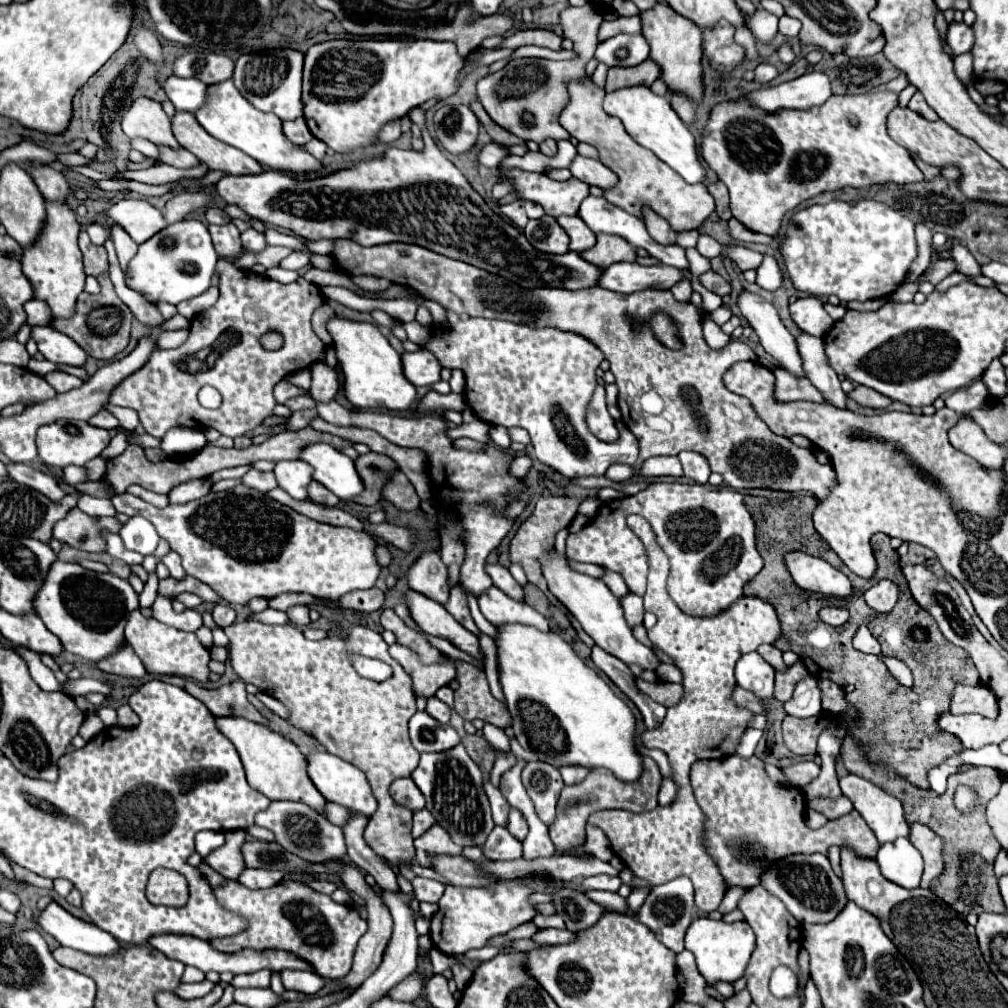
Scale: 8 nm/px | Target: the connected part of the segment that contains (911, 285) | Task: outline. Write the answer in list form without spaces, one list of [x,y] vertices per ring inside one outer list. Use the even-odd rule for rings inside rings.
[[[906,282],[902,284],[890,298],[890,302],[893,303],[905,303],[913,301],[914,294],[916,294],[916,282]]]

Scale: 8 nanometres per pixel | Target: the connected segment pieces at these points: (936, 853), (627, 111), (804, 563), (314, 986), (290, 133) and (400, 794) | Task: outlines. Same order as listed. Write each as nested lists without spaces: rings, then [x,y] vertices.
[[[914,822],[910,842],[920,850],[922,858],[924,858],[924,874],[922,874],[920,888],[930,888],[934,878],[938,878],[944,870],[944,860],[942,860],[944,840],[926,824]]]
[[[646,86],[636,88],[622,88],[616,92],[606,94],[604,98],[604,110],[616,118],[622,120],[626,132],[644,148],[654,152],[662,162],[666,162],[674,172],[678,172],[686,182],[698,184],[706,178],[706,168],[700,162],[696,140],[690,134],[690,130],[684,126],[684,122],[678,118],[678,114],[672,110],[668,98],[656,96]]]
[[[790,552],[786,556],[786,564],[790,566],[794,582],[804,590],[840,598],[852,594],[850,580],[822,558],[808,556],[802,552]]]
[[[284,970],[282,974],[282,984],[286,990],[298,990],[304,994],[316,994],[322,986],[324,980],[320,976],[314,976],[314,972],[302,972],[302,970]]]
[[[304,118],[284,122],[284,134],[286,134],[286,138],[290,138],[296,144],[306,144],[312,140],[312,134],[310,134]]]
[[[412,778],[394,780],[390,786],[390,794],[398,804],[402,804],[410,810],[420,810],[424,806],[424,796],[422,796],[422,792],[418,792],[418,786],[414,784]]]

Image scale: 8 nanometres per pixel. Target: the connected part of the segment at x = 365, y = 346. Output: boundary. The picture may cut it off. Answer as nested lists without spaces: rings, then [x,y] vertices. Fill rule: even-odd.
[[[332,318],[328,322],[328,332],[332,334],[338,364],[344,374],[344,394],[354,406],[370,410],[382,408],[380,412],[404,412],[412,408],[412,404],[418,400],[416,386],[404,376],[400,354],[390,346],[388,338],[380,334],[378,326]]]

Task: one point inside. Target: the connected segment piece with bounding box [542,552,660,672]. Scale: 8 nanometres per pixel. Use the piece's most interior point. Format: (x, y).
(588, 599)

